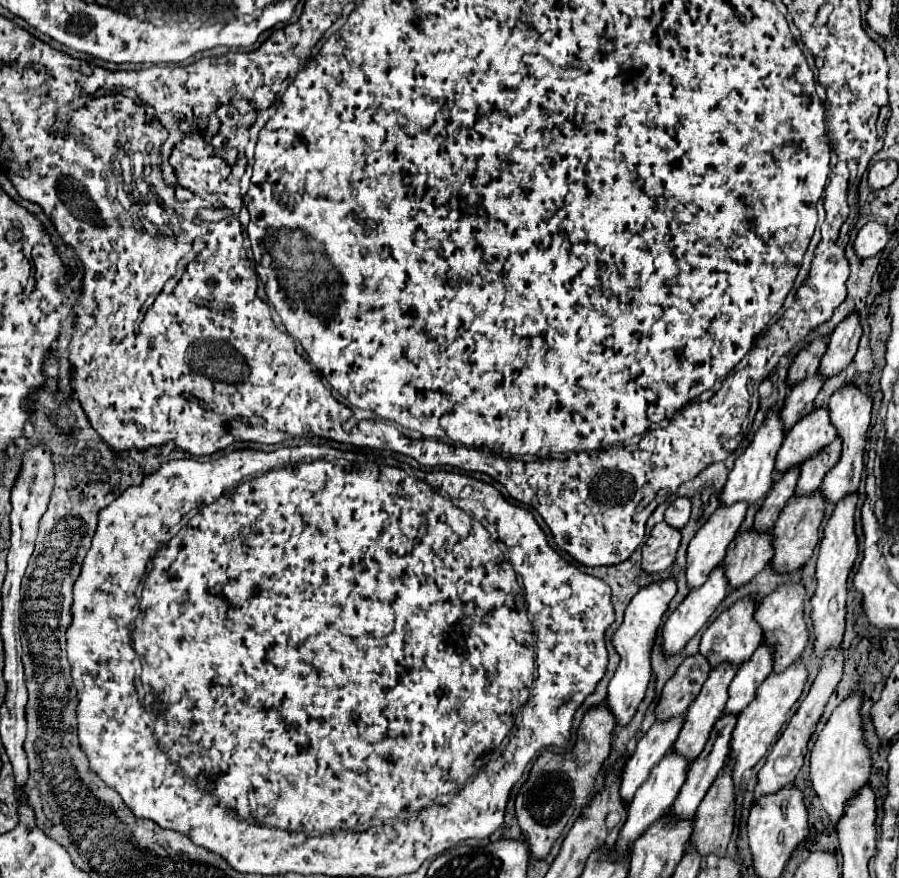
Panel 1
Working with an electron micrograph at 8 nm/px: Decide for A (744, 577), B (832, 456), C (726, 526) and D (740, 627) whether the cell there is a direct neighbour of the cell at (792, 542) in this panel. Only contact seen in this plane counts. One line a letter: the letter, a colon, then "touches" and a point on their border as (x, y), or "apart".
A: touches (771, 548)
B: touches (807, 495)
C: apart
D: apart

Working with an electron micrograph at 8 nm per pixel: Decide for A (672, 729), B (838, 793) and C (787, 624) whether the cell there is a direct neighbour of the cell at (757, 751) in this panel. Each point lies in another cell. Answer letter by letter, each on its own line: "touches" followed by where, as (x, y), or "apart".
A: apart
B: apart
C: touches (787, 667)

